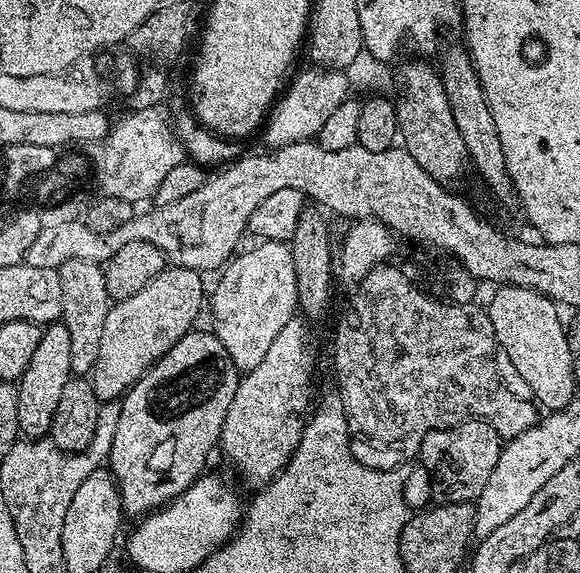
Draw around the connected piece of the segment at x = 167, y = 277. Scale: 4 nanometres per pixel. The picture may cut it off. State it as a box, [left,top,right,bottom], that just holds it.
[88,267,204,402]

